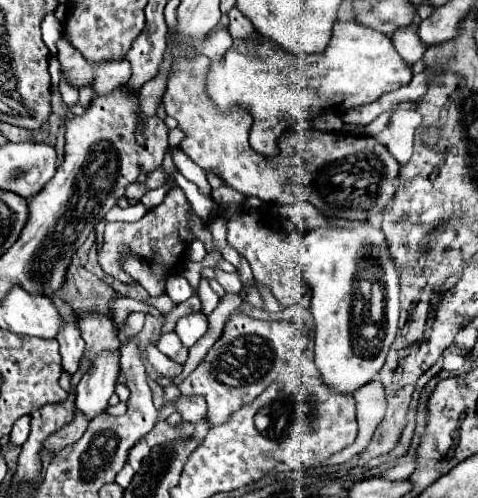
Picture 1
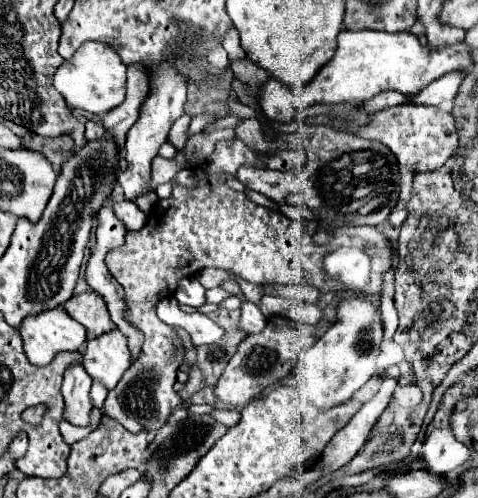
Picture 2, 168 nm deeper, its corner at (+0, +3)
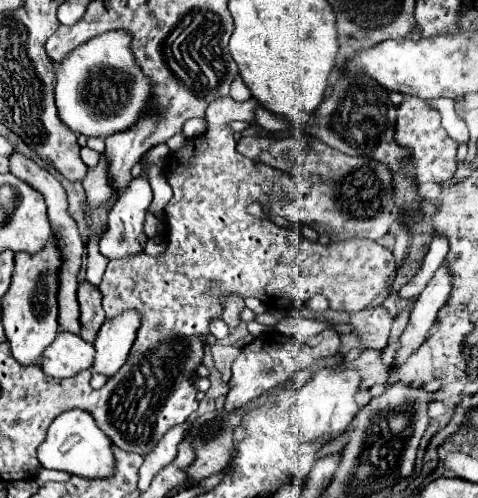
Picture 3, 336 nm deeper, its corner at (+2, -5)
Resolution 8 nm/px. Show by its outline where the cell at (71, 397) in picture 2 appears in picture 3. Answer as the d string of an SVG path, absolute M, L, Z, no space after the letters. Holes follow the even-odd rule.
M68 410L60 414L50 424L46 432L46 440L36 450L36 456L42 468L60 470L70 476L80 476L80 478L90 478L90 480L110 478L114 476L114 470L116 470L116 458L112 454L112 440L104 432L100 432L92 416L84 410Z

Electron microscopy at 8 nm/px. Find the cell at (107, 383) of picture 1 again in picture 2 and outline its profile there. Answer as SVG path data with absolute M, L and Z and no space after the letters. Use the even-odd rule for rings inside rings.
M120 330L102 334L100 338L86 344L84 368L92 380L104 384L108 390L120 382L128 366L130 352L126 346L126 338L120 334Z

